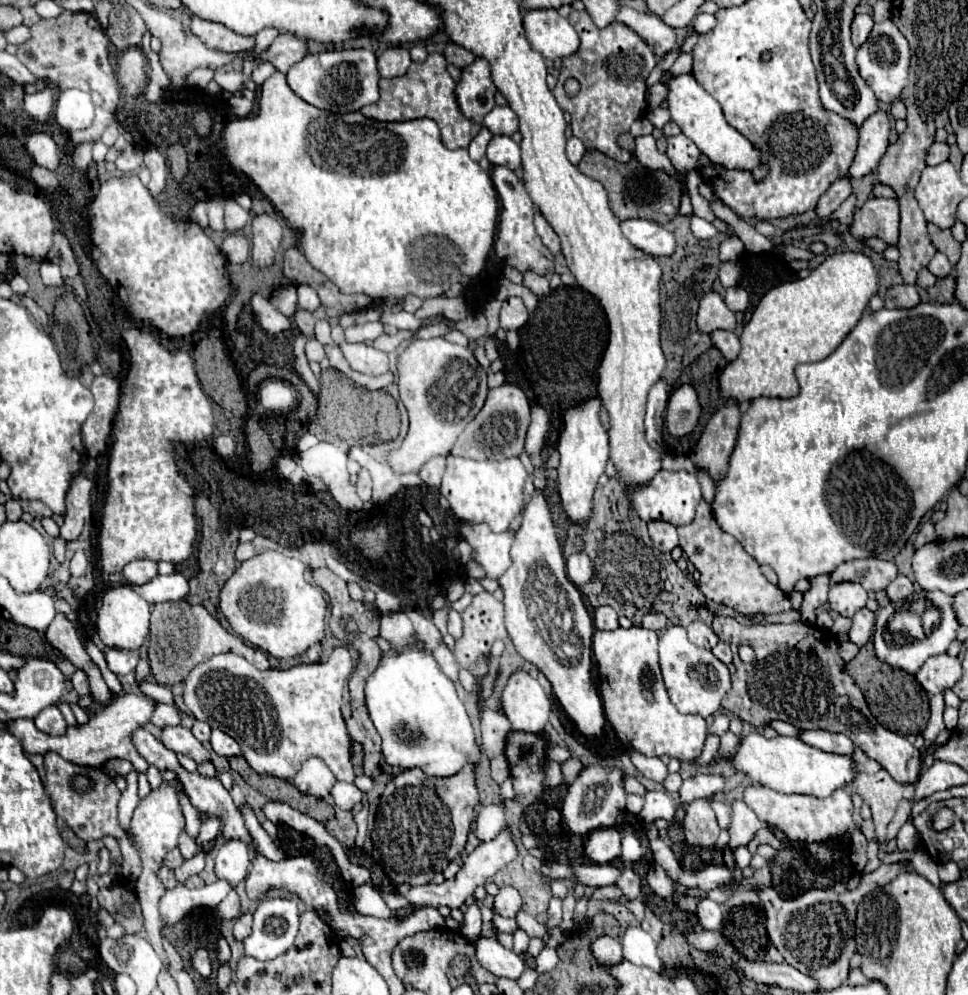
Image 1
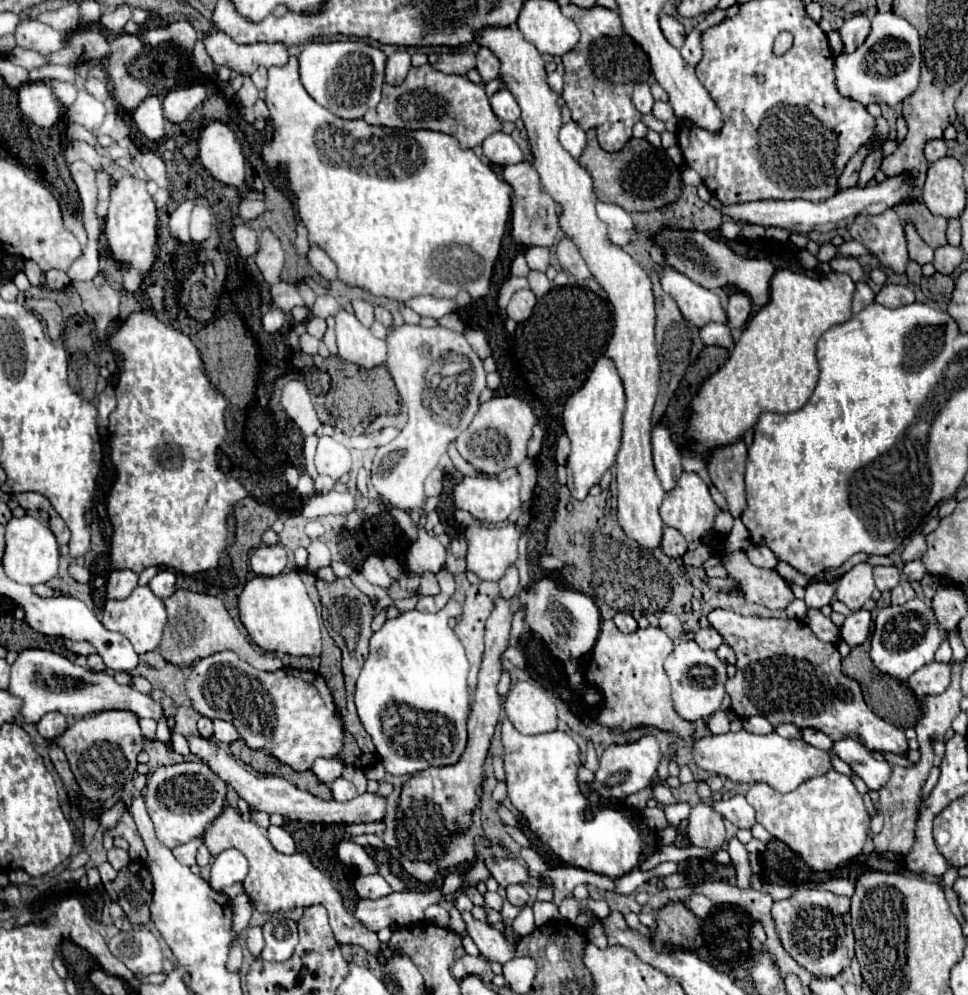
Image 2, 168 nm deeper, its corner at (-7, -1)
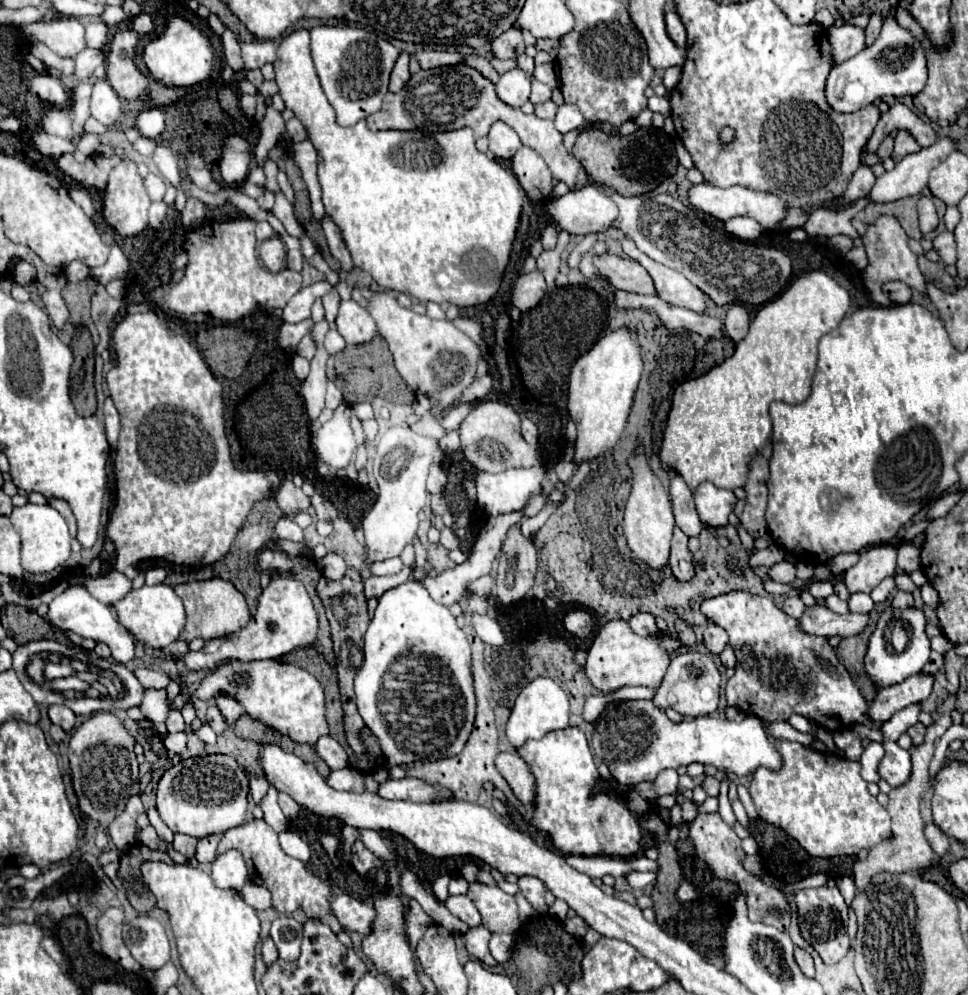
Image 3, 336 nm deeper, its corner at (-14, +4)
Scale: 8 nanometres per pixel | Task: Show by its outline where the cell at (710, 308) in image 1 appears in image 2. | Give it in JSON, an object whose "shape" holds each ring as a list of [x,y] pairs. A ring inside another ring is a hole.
{"shape":[[[655,267],[655,271],[663,291],[677,303],[685,321],[693,323],[695,327],[707,325],[711,321],[717,321],[717,323],[727,321],[727,315],[719,303],[719,297],[713,291],[703,289],[701,285],[689,281],[685,275],[677,273],[675,269]]]}

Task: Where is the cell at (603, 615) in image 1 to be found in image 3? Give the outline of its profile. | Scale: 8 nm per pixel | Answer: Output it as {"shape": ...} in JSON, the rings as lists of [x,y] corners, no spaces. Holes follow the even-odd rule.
{"shape":[[[638,612],[634,614],[630,620],[628,620],[630,628],[640,634],[640,636],[650,636],[650,634],[656,634],[658,628],[656,628],[656,622],[654,622],[654,616],[652,614],[646,614],[646,612]]]}

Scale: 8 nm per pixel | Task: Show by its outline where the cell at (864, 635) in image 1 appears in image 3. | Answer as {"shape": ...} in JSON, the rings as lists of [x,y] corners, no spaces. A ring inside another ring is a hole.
{"shape":[[[814,606],[814,608],[806,608],[804,616],[800,618],[800,628],[808,634],[814,636],[856,636],[860,632],[864,632],[868,624],[868,614],[834,614],[832,610],[824,608],[824,606]]]}

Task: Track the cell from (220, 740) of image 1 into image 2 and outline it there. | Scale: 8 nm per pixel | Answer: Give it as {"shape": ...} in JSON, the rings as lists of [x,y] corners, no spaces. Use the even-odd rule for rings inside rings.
{"shape":[[[215,719],[213,725],[215,725],[215,737],[217,737],[219,741],[223,741],[223,743],[233,743],[233,741],[237,741],[239,733],[237,733],[237,729],[233,727],[231,721]]]}

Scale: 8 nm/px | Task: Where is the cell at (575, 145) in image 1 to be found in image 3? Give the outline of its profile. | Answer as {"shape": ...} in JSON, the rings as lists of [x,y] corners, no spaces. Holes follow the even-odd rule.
{"shape":[[[564,104],[564,106],[558,108],[556,130],[560,134],[568,134],[572,130],[584,130],[584,128],[588,128],[588,122],[586,122],[586,118],[582,116],[582,112],[576,106]]]}

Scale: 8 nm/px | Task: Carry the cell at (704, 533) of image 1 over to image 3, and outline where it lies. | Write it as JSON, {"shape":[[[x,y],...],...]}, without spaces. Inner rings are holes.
{"shape":[[[782,560],[782,562],[776,562],[776,564],[770,568],[768,576],[770,576],[770,580],[774,580],[774,582],[790,584],[790,582],[796,580],[796,568],[794,568],[792,562]]]}

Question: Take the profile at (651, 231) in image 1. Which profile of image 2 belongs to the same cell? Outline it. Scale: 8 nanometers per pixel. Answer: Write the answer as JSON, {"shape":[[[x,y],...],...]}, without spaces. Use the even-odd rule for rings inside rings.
{"shape":[[[597,201],[597,217],[607,225],[607,239],[615,245],[627,245],[635,237],[635,225],[619,205]]]}

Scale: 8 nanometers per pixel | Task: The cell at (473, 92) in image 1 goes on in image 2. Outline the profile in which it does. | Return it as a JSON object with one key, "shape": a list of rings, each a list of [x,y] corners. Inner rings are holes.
{"shape":[[[479,47],[479,53],[477,53],[477,71],[481,73],[483,77],[483,83],[491,81],[491,79],[497,79],[499,77],[499,59],[495,57],[495,53],[487,47]]]}

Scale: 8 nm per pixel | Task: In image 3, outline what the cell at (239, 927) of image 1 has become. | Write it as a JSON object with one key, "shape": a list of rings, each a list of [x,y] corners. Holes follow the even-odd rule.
{"shape":[[[266,938],[262,942],[262,958],[264,958],[266,966],[270,966],[278,958],[278,950],[276,950],[276,946],[274,946],[274,942],[270,938]]]}

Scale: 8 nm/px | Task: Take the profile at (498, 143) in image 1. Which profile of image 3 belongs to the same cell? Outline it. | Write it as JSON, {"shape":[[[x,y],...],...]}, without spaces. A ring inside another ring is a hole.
{"shape":[[[504,122],[492,124],[490,134],[488,134],[488,142],[490,142],[490,152],[502,160],[510,160],[522,146],[516,132]]]}

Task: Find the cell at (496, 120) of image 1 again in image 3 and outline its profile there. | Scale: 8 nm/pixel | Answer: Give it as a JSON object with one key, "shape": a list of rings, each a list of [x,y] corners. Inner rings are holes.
{"shape":[[[514,68],[500,76],[500,80],[496,84],[496,94],[504,104],[508,104],[512,108],[520,108],[524,102],[528,102],[530,80],[526,78],[526,74],[520,68]]]}

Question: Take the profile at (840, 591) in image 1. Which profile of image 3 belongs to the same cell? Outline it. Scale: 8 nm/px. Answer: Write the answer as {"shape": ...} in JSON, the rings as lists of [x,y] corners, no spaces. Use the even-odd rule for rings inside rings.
{"shape":[[[872,548],[862,554],[860,562],[844,572],[844,584],[850,594],[870,594],[886,576],[894,576],[896,550],[894,548]]]}

